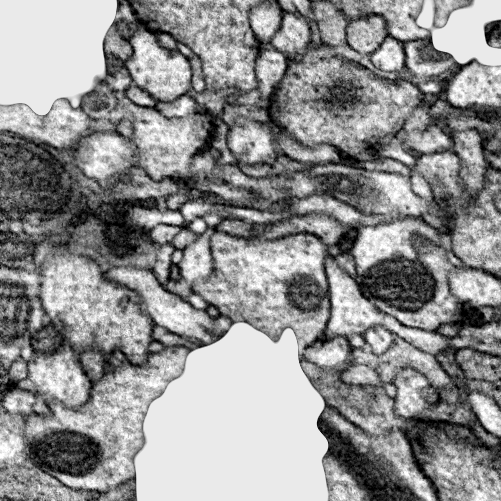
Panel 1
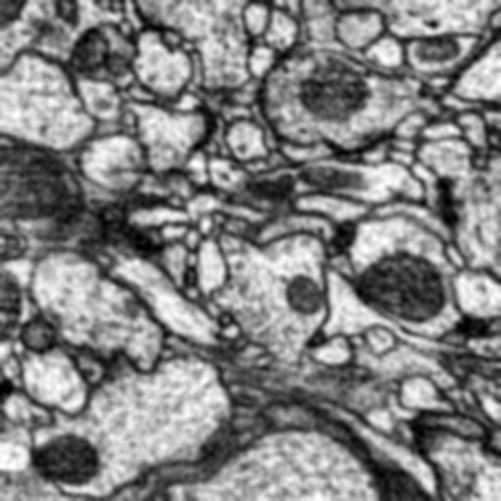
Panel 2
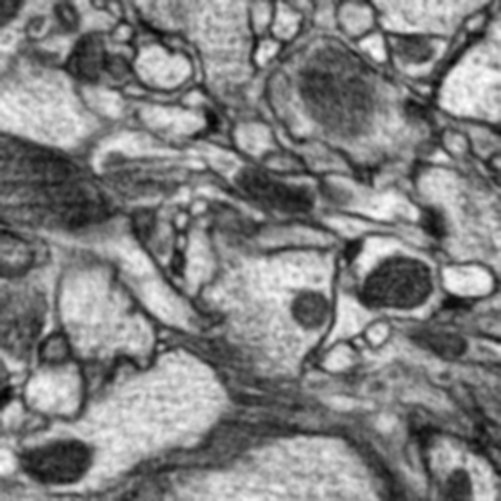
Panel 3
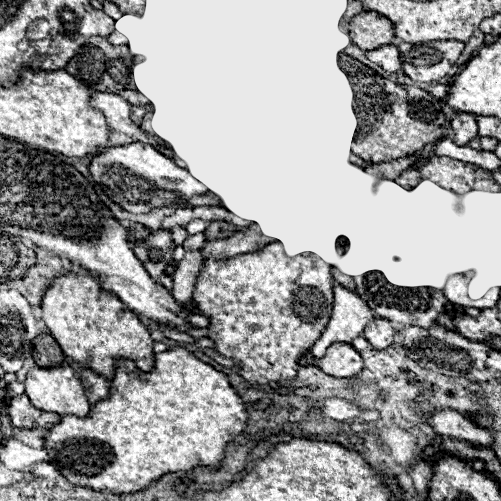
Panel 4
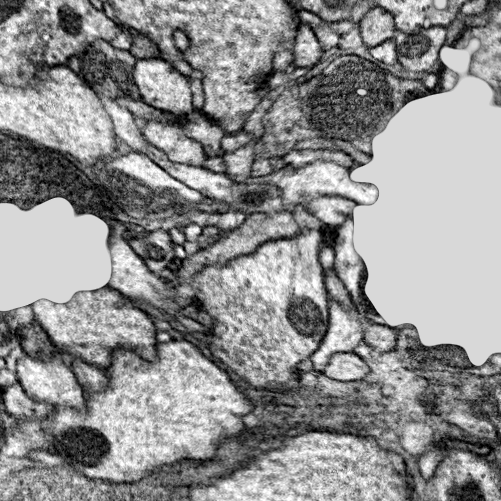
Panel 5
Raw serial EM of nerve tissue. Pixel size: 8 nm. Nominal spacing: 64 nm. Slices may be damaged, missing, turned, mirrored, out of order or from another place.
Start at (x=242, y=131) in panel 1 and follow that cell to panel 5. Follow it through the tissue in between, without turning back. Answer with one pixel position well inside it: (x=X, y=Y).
(x=241, y=159)

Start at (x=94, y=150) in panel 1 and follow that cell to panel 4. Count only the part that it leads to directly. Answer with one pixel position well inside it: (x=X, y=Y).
(x=138, y=180)

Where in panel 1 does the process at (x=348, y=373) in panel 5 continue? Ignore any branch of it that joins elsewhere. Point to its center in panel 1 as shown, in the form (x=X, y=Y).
(x=335, y=352)

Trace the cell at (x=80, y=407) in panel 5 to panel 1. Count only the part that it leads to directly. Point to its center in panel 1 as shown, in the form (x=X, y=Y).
(x=59, y=376)

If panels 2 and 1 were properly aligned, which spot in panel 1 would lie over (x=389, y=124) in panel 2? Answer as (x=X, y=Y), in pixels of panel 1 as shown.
(x=390, y=133)

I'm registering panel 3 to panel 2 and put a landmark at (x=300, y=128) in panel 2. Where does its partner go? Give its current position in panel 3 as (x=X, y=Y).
(x=314, y=129)

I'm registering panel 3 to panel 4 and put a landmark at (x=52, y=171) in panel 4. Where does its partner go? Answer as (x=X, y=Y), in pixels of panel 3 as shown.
(x=55, y=171)

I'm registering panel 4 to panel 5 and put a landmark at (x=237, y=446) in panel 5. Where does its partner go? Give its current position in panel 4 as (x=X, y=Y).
(x=243, y=454)

